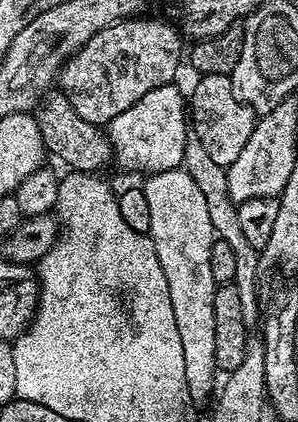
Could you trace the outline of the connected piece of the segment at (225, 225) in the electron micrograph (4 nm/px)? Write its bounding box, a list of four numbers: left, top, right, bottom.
[181,137,260,324]

